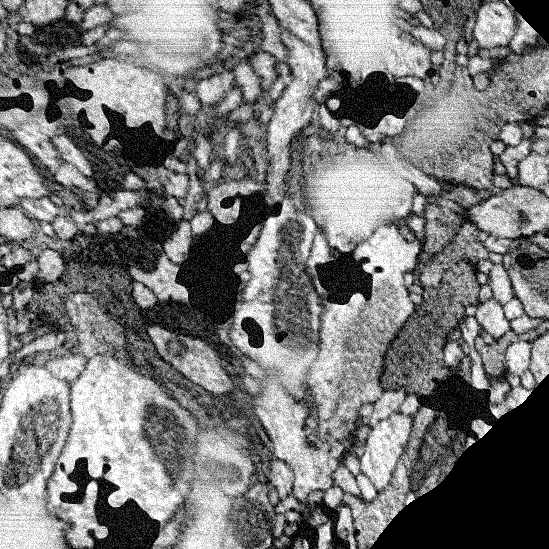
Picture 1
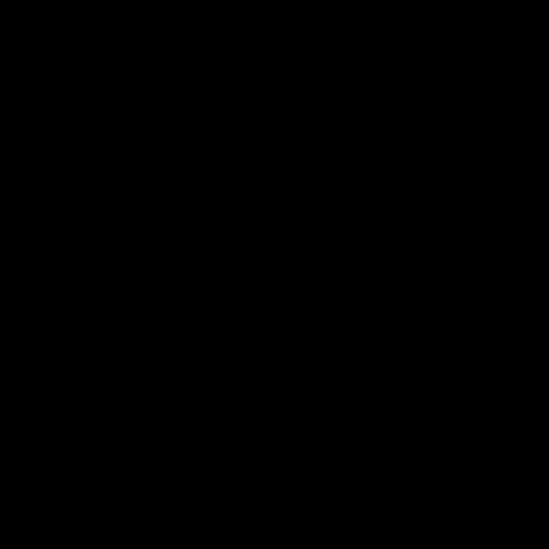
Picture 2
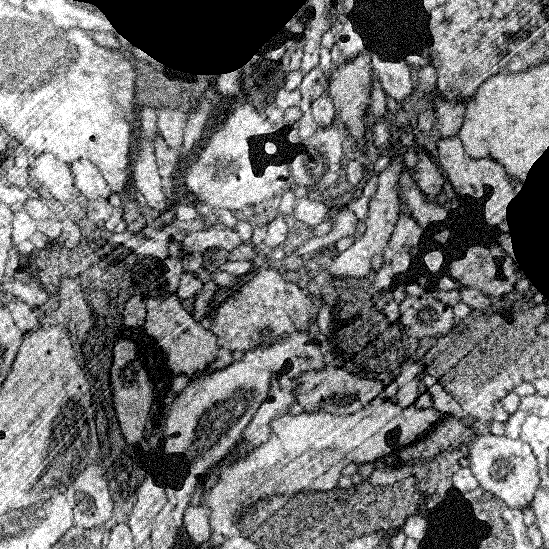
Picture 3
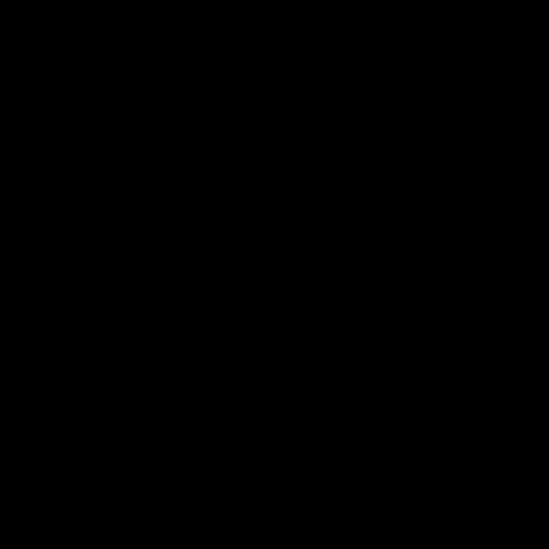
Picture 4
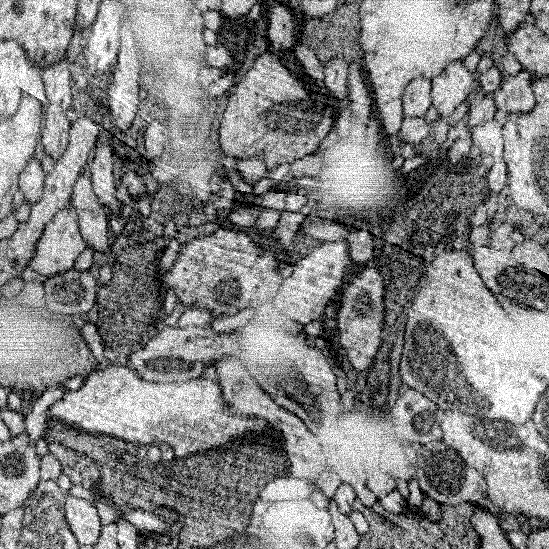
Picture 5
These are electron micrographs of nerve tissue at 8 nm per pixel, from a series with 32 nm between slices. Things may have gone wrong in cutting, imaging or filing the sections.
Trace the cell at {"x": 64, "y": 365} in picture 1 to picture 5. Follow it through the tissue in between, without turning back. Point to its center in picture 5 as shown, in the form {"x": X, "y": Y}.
{"x": 504, "y": 236}

